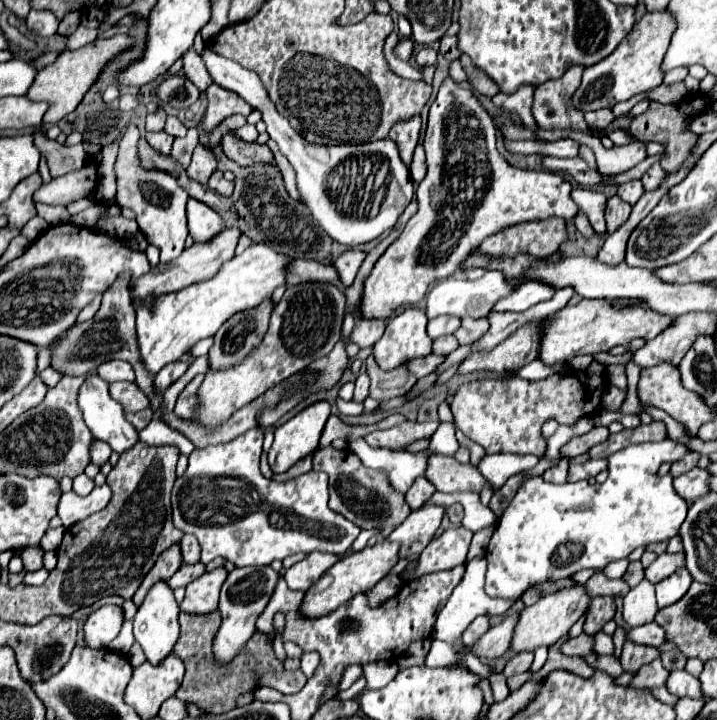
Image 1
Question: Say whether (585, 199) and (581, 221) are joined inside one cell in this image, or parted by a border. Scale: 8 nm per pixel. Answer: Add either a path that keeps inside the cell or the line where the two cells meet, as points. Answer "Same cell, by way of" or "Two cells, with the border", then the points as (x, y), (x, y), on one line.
Two cells, with the border (579, 210), (583, 211), (588, 216), (592, 229), (595, 231), (595, 233)

